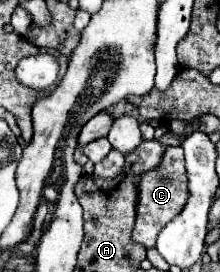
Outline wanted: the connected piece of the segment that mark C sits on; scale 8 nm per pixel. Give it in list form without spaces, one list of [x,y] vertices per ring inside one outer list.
[[[167,147],[161,165],[157,169],[141,175],[133,241],[145,245],[147,249],[155,247],[159,231],[183,209],[187,199],[189,199],[189,191],[187,191],[187,173],[185,173],[185,163],[183,163],[183,149],[181,147]]]

